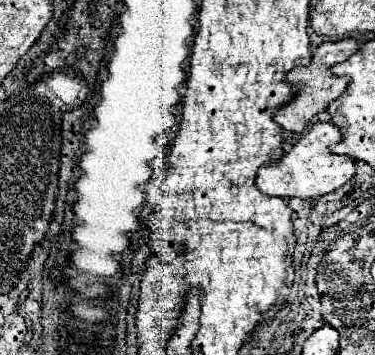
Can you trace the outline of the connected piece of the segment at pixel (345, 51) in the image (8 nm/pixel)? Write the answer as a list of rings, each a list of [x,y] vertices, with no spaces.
[[[347,37],[347,39],[341,39],[341,41],[335,41],[335,43],[321,43],[321,45],[315,49],[315,53],[313,53],[311,65],[307,65],[307,67],[295,67],[295,69],[287,75],[287,79],[289,79],[293,85],[297,85],[297,87],[301,89],[301,93],[299,93],[291,103],[287,103],[287,105],[281,107],[279,111],[275,111],[273,119],[275,119],[285,131],[301,133],[301,131],[309,125],[309,121],[311,121],[315,115],[327,111],[329,103],[335,101],[335,99],[347,89],[349,79],[347,79],[347,77],[341,79],[341,77],[333,75],[333,73],[331,73],[331,65],[345,61],[345,59],[351,57],[357,49],[359,49],[359,43],[357,43],[355,39],[349,39],[349,37]]]

